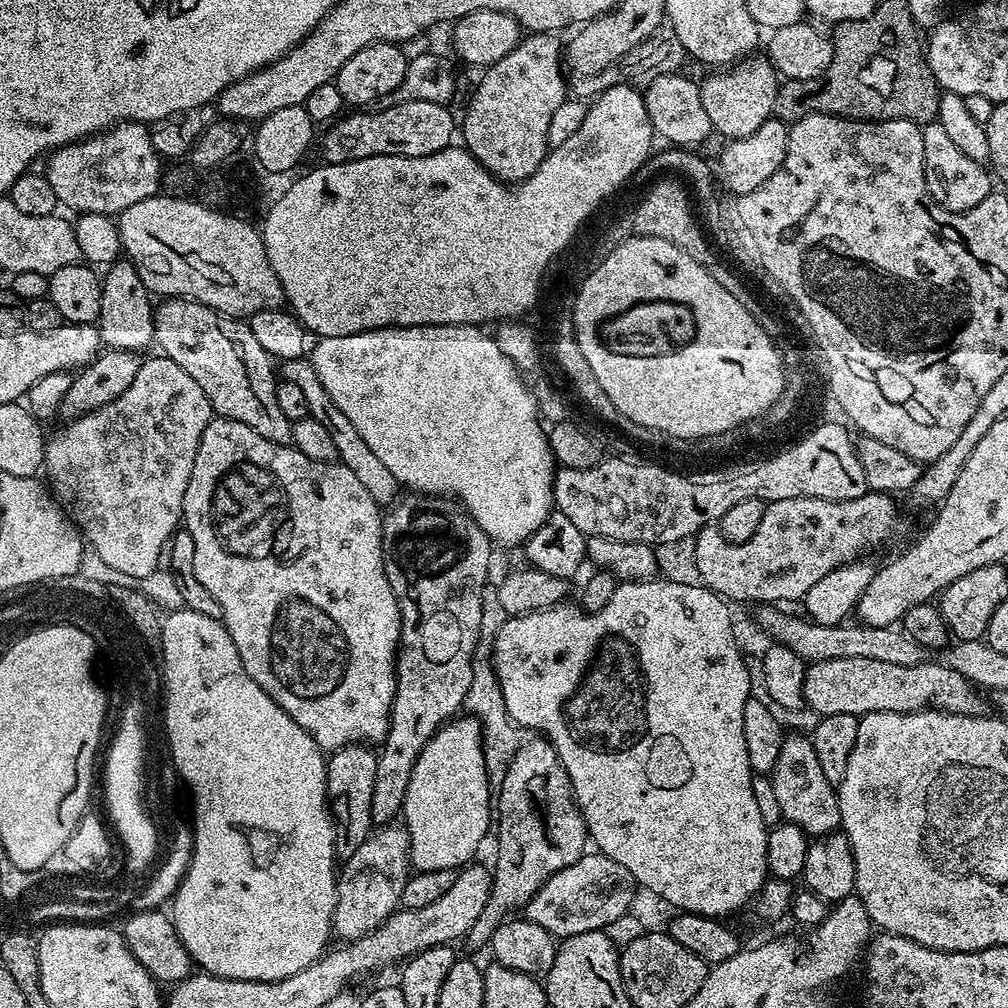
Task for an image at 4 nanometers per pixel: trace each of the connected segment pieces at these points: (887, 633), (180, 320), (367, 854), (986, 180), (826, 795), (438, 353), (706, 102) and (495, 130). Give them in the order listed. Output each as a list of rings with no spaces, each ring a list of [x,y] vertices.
[[[765,605],[759,609],[758,620],[761,626],[780,644],[791,648],[807,663],[830,661],[833,658],[871,658],[895,665],[918,665],[929,663],[931,651],[910,638],[908,632],[892,625],[890,627],[870,627],[868,625],[843,624],[834,627],[813,624],[805,617],[794,618],[776,609],[779,607]]]
[[[164,298],[154,308],[152,338],[155,347],[160,347],[157,349],[163,355],[178,362],[178,366],[182,366],[182,370],[186,370],[186,374],[190,374],[190,378],[194,378],[194,382],[202,386],[202,394],[206,394],[213,413],[217,417],[242,422],[250,426],[250,430],[262,434],[262,438],[275,444],[291,445],[293,421],[288,420],[286,414],[282,414],[282,409],[278,407],[278,394],[276,393],[278,372],[274,367],[274,361],[266,350],[262,350],[258,338],[254,338],[254,334],[243,319],[224,316],[220,312],[215,312],[210,306],[193,300]]]
[[[400,826],[377,827],[372,835],[366,838],[366,842],[362,842],[362,846],[354,850],[354,854],[346,857],[339,869],[336,882],[336,909],[332,919],[333,933],[337,937],[341,936],[341,941],[347,942],[362,938],[378,926],[382,926],[384,921],[401,907],[402,890],[409,875],[408,833]]]
[[[938,123],[923,125],[922,154],[924,155],[924,173],[928,193],[936,204],[941,204],[947,212],[965,212],[982,198],[986,198],[994,191],[994,180],[985,165],[974,162],[974,158],[966,158],[958,146],[946,135],[946,130]]]
[[[799,732],[789,733],[779,751],[778,762],[770,773],[777,796],[787,823],[798,825],[809,836],[818,837],[835,831],[841,822],[841,808],[838,806],[835,785],[826,779],[819,765],[811,737]]]
[[[419,324],[409,328],[375,328],[369,332],[345,336],[321,336],[311,349],[310,359],[318,374],[318,382],[322,382],[322,386],[326,386],[326,394],[334,398],[334,406],[338,406],[338,410],[342,410],[342,414],[350,418],[352,425],[358,429],[358,434],[362,434],[363,440],[370,445],[370,450],[374,450],[374,455],[389,468],[390,474],[394,474],[401,486],[416,494],[455,498],[497,545],[520,546],[532,537],[534,530],[538,530],[538,526],[542,526],[542,522],[546,522],[548,515],[554,511],[554,461],[536,397],[524,383],[514,362],[510,362],[510,358],[502,350],[498,350],[495,335],[488,333],[487,336],[484,332],[487,331],[483,327],[474,324]]]
[[[753,54],[729,67],[727,70],[716,70],[713,76],[708,76],[700,84],[702,94],[702,106],[706,109],[706,115],[710,117],[712,131],[720,131],[728,140],[746,138],[746,134],[754,134],[762,122],[766,122],[772,116],[772,107],[778,87],[778,73],[767,55]]]
[[[553,33],[525,35],[518,46],[491,64],[470,100],[460,126],[463,145],[497,180],[520,183],[534,174],[550,152],[550,121],[568,98],[564,80],[564,46]]]

